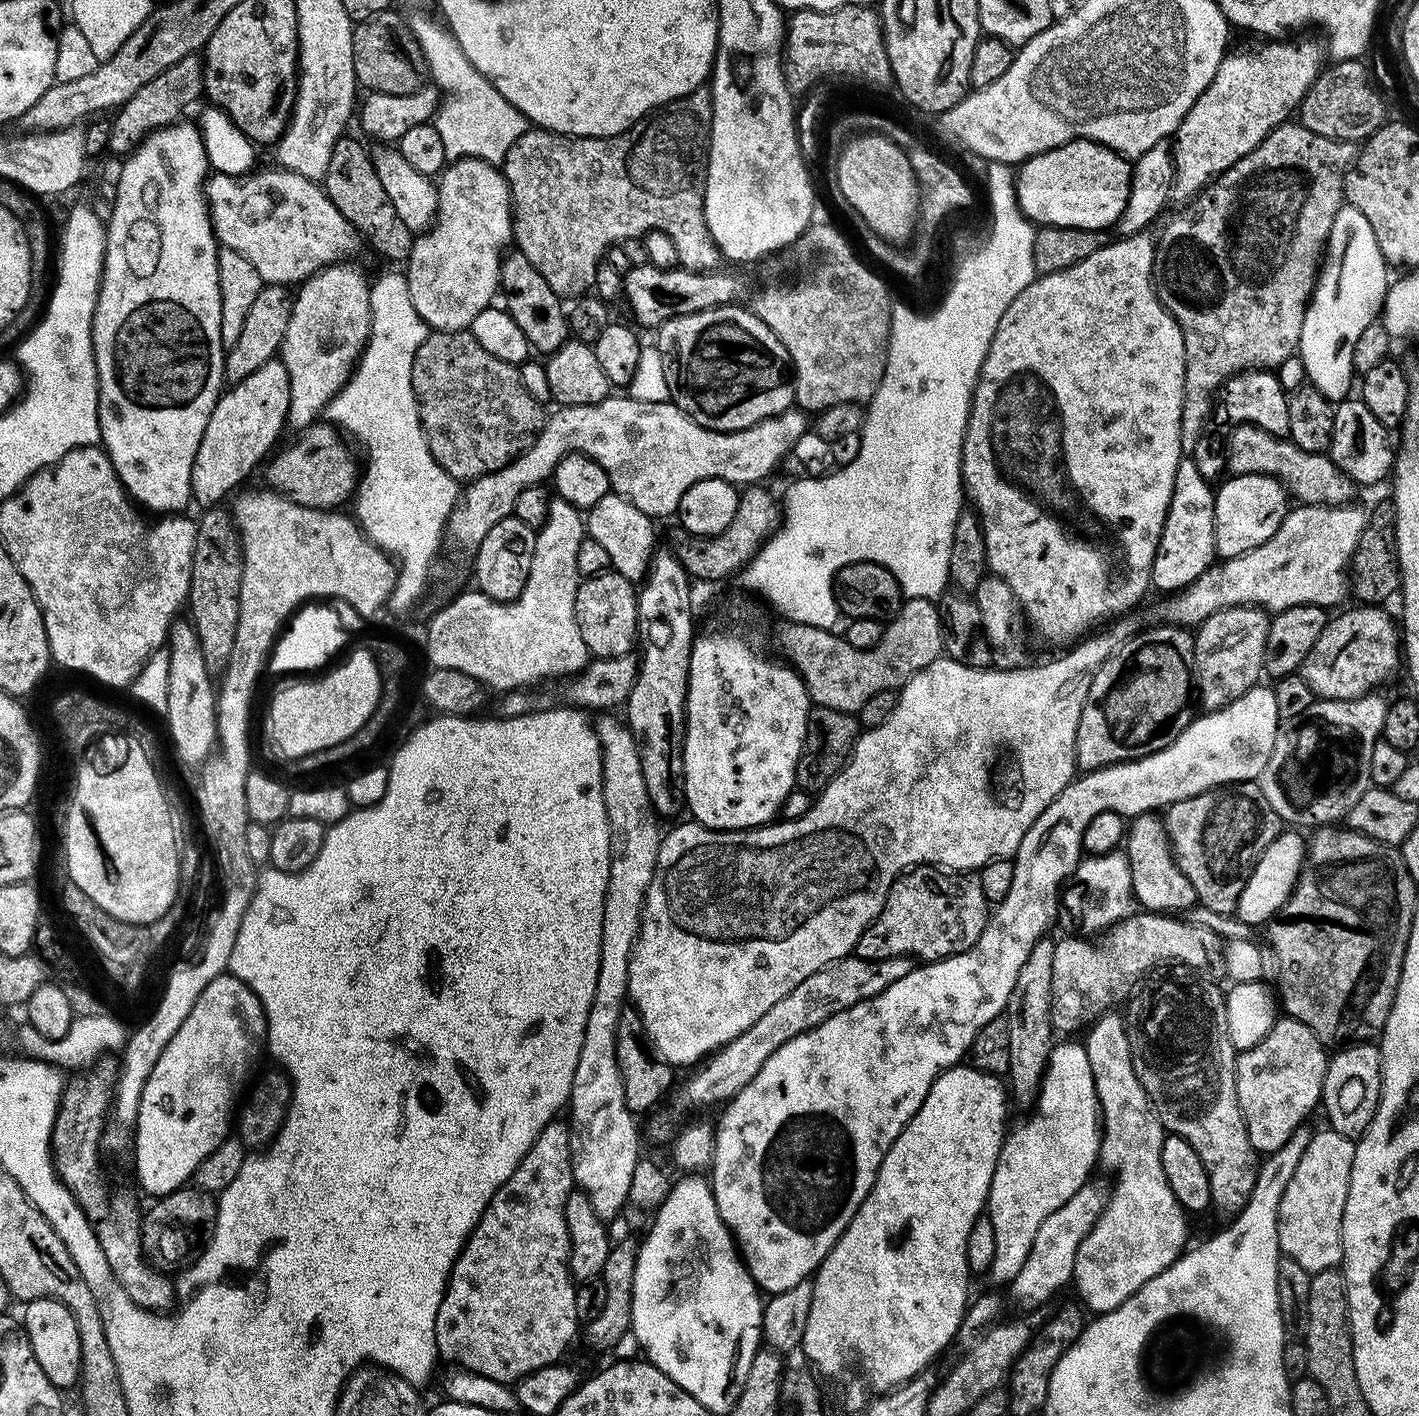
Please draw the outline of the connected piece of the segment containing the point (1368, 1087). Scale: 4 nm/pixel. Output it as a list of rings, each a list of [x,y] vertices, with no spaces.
[[[1352,1042],[1328,1057],[1328,1069],[1324,1079],[1322,1112],[1328,1115],[1327,1127],[1342,1134],[1347,1140],[1359,1140],[1370,1126],[1376,1108],[1380,1104],[1380,1049],[1372,1042]]]

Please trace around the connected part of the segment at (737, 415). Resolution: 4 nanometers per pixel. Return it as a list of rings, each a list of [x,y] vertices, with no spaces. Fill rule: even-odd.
[[[732,306],[732,344],[679,344],[678,342],[677,344],[668,344],[662,349],[663,355],[668,357],[664,361],[664,370],[666,386],[669,387],[669,401],[678,405],[689,418],[694,422],[698,422],[698,426],[702,426],[703,428],[718,430],[719,432],[746,430],[747,428],[752,428],[758,422],[769,420],[771,416],[778,416],[782,412],[789,411],[796,404],[793,370],[790,367],[790,357],[786,346],[782,346],[782,342],[774,334],[774,330],[770,330],[770,326],[766,326],[766,322],[762,322],[757,313],[749,310],[747,307],[744,308],[742,306]]]

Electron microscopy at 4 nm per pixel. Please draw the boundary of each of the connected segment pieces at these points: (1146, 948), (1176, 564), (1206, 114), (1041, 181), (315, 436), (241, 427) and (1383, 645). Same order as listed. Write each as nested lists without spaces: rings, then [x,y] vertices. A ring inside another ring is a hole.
[[[1140,910],[1129,915],[1107,929],[1098,944],[1091,944],[1088,941],[1091,939],[1076,934],[1071,935],[1054,943],[1050,1018],[1057,1033],[1087,1029],[1097,1016],[1103,1016],[1115,1005],[1112,1003],[1119,996],[1127,997],[1145,973],[1165,962],[1182,964],[1201,974],[1218,964],[1217,953],[1215,956],[1208,952],[1208,944],[1218,939],[1217,933],[1200,924],[1189,924],[1184,918],[1162,918],[1158,912]]]
[[[1181,459],[1176,475],[1176,492],[1166,514],[1160,545],[1152,563],[1151,587],[1163,594],[1176,594],[1194,583],[1206,569],[1212,567],[1216,555],[1216,523],[1213,489],[1204,488],[1206,478],[1201,474],[1195,459]]]
[[[1284,38],[1281,39],[1279,42],[1264,42],[1264,45],[1262,45],[1261,48],[1248,48],[1245,50],[1245,52],[1234,53],[1235,51],[1233,51],[1231,54],[1225,55],[1223,62],[1220,63],[1220,65],[1218,66],[1218,70],[1216,71],[1216,73],[1214,74],[1214,78],[1210,82],[1210,86],[1208,87],[1208,89],[1206,89],[1206,91],[1204,91],[1204,93],[1202,93],[1202,95],[1198,97],[1198,99],[1196,99],[1196,101],[1194,102],[1194,106],[1190,109],[1190,111],[1187,114],[1184,115],[1184,121],[1180,123],[1180,127],[1177,128],[1174,133],[1174,141],[1176,140],[1176,148],[1174,147],[1174,183],[1170,193],[1171,199],[1173,201],[1180,200],[1179,202],[1188,202],[1192,200],[1193,197],[1199,196],[1201,191],[1207,188],[1209,184],[1213,183],[1213,181],[1215,181],[1217,176],[1221,176],[1221,174],[1223,174],[1226,169],[1228,169],[1230,166],[1234,166],[1234,162],[1238,162],[1246,154],[1250,154],[1250,150],[1254,150],[1259,144],[1261,144],[1262,141],[1265,140],[1265,138],[1268,137],[1270,133],[1273,132],[1273,130],[1275,130],[1279,126],[1279,124],[1285,123],[1285,121],[1287,121],[1289,117],[1291,117],[1288,116],[1291,114],[1291,112],[1293,115],[1293,113],[1295,113],[1297,109],[1299,109],[1300,101],[1303,100],[1306,93],[1308,93],[1308,91],[1311,90],[1312,87],[1314,87],[1314,85],[1317,83],[1318,77],[1322,71],[1322,63],[1320,64],[1320,50],[1322,54],[1322,48],[1321,45],[1319,48],[1319,46],[1316,45],[1315,42],[1312,40],[1290,40],[1290,39],[1294,39],[1294,38]]]
[[[1074,140],[1060,148],[1030,156],[1018,168],[1018,197],[1021,211],[1036,226],[1108,230],[1120,219],[1132,185],[1133,165],[1120,153],[1092,140]]]
[[[315,422],[303,429],[292,444],[281,447],[269,459],[267,485],[304,508],[332,510],[347,503],[359,483],[360,466],[339,435],[339,429],[330,422]]]
[[[281,359],[266,361],[254,370],[254,374],[235,381],[229,388],[232,389],[221,395],[210,414],[210,422],[194,458],[192,500],[201,506],[219,505],[220,499],[234,491],[255,470],[256,463],[277,447],[276,439],[286,428],[290,378]]]
[[[1356,606],[1341,616],[1333,615],[1322,630],[1316,647],[1310,650],[1308,659],[1300,665],[1298,675],[1310,686],[1310,690],[1323,699],[1354,699],[1371,693],[1383,680],[1388,680],[1402,664],[1402,636],[1397,621],[1391,620],[1380,606]]]

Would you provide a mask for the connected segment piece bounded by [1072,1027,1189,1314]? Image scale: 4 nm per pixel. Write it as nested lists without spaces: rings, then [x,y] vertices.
[[[1089,1027],[1086,1038],[1090,1070],[1094,1074],[1102,1121],[1099,1163],[1105,1164],[1116,1175],[1116,1185],[1113,1186],[1112,1192],[1110,1188],[1102,1214],[1094,1222],[1090,1234],[1086,1234],[1086,1238],[1082,1238],[1082,1246],[1078,1246],[1072,1278],[1083,1307],[1089,1313],[1103,1314],[1122,1306],[1122,1302],[1142,1290],[1146,1282],[1158,1278],[1158,1274],[1162,1274],[1175,1260],[1180,1259],[1189,1243],[1189,1217],[1174,1198],[1174,1190],[1170,1190],[1166,1174],[1162,1174],[1160,1155],[1166,1133],[1156,1116],[1156,1109],[1148,1100],[1146,1090],[1142,1090],[1142,1082],[1138,1082],[1138,1074],[1134,1074],[1127,1027],[1106,1028],[1104,1032],[1095,1032]]]

